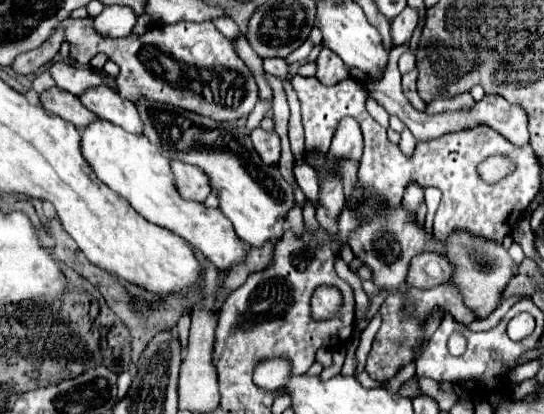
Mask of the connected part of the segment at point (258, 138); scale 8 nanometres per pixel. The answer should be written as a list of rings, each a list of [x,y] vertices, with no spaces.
[[[258,127],[250,133],[250,137],[262,161],[266,161],[268,165],[280,165],[280,137],[276,135],[276,131],[264,131]]]

